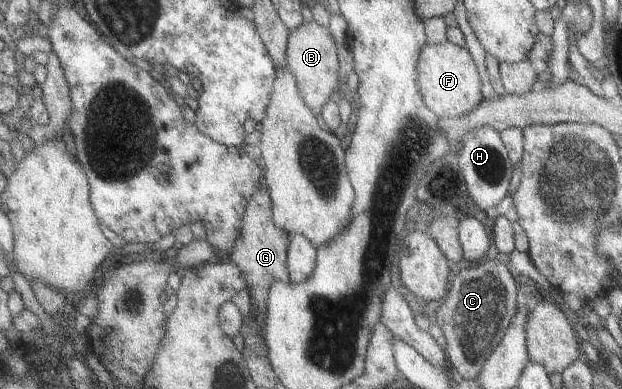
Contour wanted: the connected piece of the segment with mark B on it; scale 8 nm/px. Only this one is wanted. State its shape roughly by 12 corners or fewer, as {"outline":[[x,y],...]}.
{"outline":[[315,20],[292,32],[288,67],[315,114],[340,90],[337,40]]}

